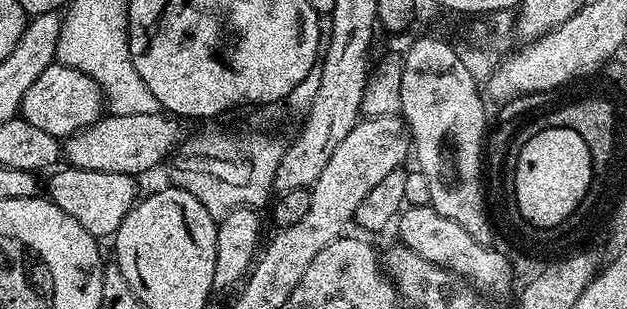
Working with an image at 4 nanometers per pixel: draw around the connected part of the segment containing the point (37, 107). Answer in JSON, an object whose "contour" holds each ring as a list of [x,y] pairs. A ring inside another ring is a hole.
{"contour":[[[55,62],[46,67],[44,74],[40,74],[40,78],[32,82],[32,86],[28,86],[22,99],[20,116],[21,119],[32,122],[32,126],[37,126],[39,130],[45,130],[47,134],[65,138],[96,123],[103,112],[102,87],[92,78],[88,78],[88,74]]]}

